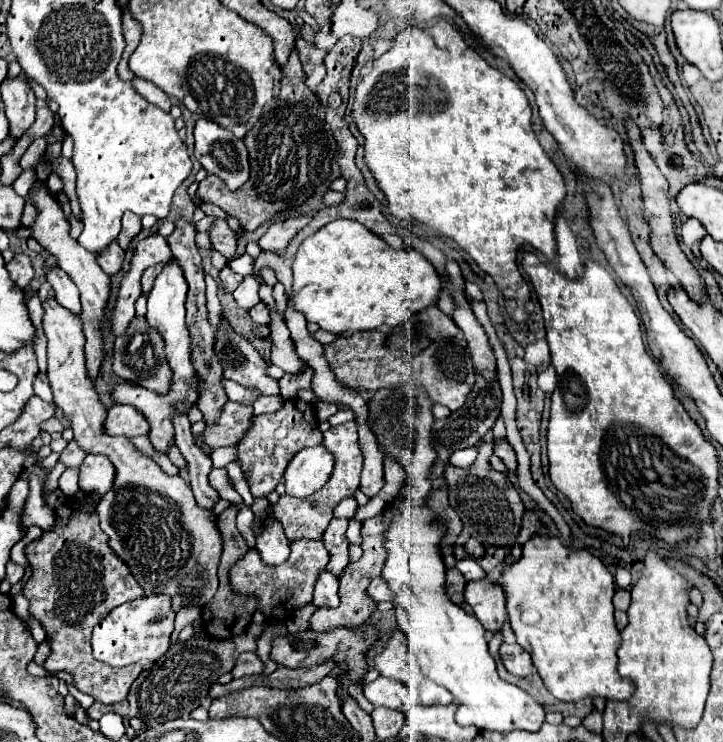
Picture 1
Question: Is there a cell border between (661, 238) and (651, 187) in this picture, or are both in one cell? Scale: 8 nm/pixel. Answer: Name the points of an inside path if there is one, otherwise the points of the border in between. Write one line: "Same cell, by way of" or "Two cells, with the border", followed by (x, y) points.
Same cell, by way of (663, 221)

